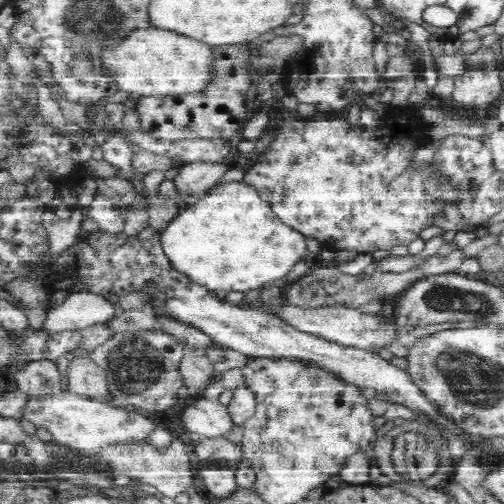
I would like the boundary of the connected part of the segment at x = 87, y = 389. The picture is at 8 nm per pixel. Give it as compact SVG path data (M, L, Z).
M77 354L68 363L68 391L84 397L108 400L106 374L91 359L90 355Z

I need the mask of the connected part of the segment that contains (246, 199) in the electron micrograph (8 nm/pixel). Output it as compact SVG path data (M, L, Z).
M230 182L230 184L218 184L210 192L202 194L202 198L195 203L188 205L183 211L180 210L178 216L169 222L169 225L165 228L161 234L161 245L163 246L163 251L165 255L169 258L171 265L184 273L188 278L191 278L197 285L203 286L208 289L211 293L216 290L226 290L230 292L248 292L248 290L258 290L262 289L271 283L273 284L275 280L284 279L284 277L290 274L290 270L298 264L298 262L304 262L307 256L318 258L319 252L310 252L308 250L308 240L306 236L302 234L295 227L286 226L287 223L282 222L268 206L268 202L260 200L260 193L258 193L252 186L245 184L244 182Z

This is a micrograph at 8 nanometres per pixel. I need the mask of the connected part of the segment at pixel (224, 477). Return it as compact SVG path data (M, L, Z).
M226 466L200 469L196 474L202 476L208 494L215 500L227 501L239 490L234 469Z

